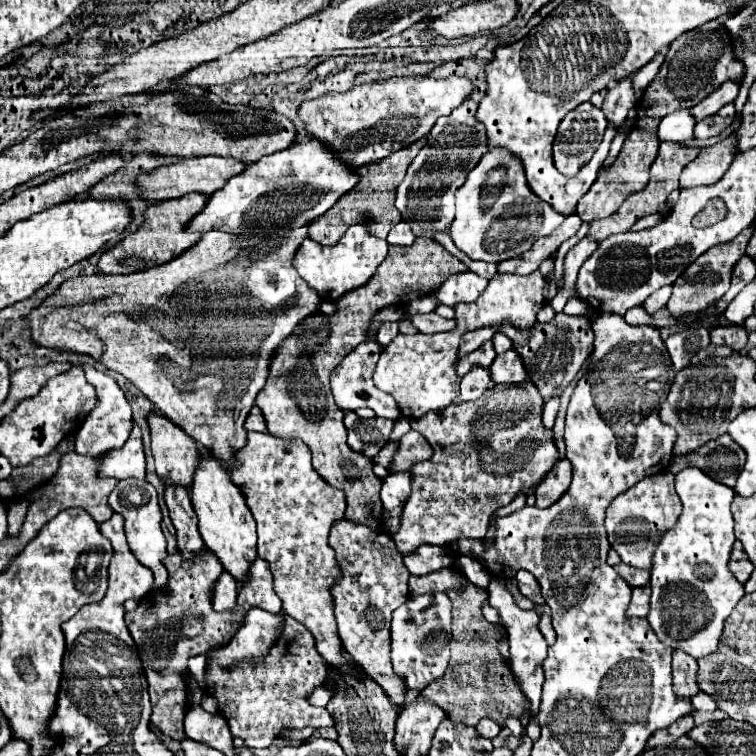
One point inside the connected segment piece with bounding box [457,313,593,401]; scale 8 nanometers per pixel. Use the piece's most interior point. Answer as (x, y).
(553, 353)

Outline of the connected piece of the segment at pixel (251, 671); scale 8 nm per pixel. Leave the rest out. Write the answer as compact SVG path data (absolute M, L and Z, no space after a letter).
M283 615L283 629L261 663L239 663L223 669L217 663L205 667L205 693L215 697L219 713L231 727L235 737L241 737L247 747L269 747L281 729L305 729L305 727L333 727L333 717L327 709L309 705L309 693L325 681L325 661L315 649L311 633L295 621Z

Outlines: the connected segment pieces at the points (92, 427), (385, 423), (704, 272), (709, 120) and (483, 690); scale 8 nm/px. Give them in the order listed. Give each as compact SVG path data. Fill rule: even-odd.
M83 363L83 371L85 371L87 381L95 387L99 403L89 413L89 417L85 417L81 429L77 431L77 435L75 435L75 451L79 455L85 455L85 451L89 451L93 457L97 457L103 451L109 451L113 447L121 447L127 441L127 437L131 433L131 409L129 409L129 403L127 403L123 391L119 389L119 385L115 383L113 377L105 375L103 371L97 371L95 367L91 367L87 363Z
M353 411L345 413L345 427L349 433L349 447L357 453L363 453L365 457L373 459L379 449L389 441L389 435L395 427L395 421L373 417L373 419L361 419Z
M747 227L733 241L727 241L725 245L717 245L717 249L705 251L693 265L689 265L689 269L685 269L685 273L681 273L681 277L677 277L677 281L673 283L673 295L667 303L671 317L703 313L705 309L709 309L709 305L713 305L717 299L725 295L731 281L731 269L737 263L737 259L745 255L745 247L751 233L753 233L753 227Z
M729 103L723 109L719 109L713 117L705 117L705 121L695 125L693 141L699 145L707 139L713 139L713 137L721 135L725 129L729 129L733 121L735 121L735 103ZM727 121L729 121L729 125L727 125Z
M469 585L461 593L449 593L449 599L453 601L451 663L445 675L425 689L425 697L435 705L441 705L441 709L447 711L447 717L463 721L465 725L477 725L477 721L489 717L503 727L509 715L521 719L521 715L529 713L531 703L499 653L499 641L505 637L505 629L501 625L489 625L481 613L483 603L489 599L487 589Z

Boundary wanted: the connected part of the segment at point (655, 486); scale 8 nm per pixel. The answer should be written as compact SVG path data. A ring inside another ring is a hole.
M671 471L649 475L629 489L629 493L621 493L621 497L611 501L605 513L605 527L609 543L623 563L645 571L653 567L653 549L657 549L657 541L661 541L665 531L677 525L677 517L681 515L681 499L673 489L673 477L675 475Z

